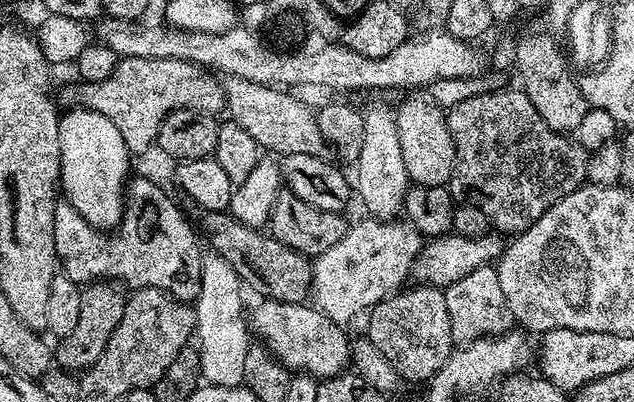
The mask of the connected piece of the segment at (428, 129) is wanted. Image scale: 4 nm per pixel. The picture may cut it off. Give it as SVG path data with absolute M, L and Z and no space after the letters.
M428 94L410 95L413 96L395 107L399 149L403 153L403 165L409 174L410 184L446 186L455 165L455 141L451 141L451 129L446 112L434 99L429 98Z

